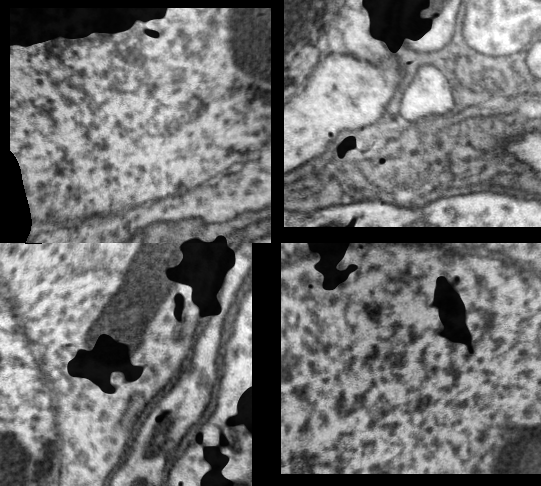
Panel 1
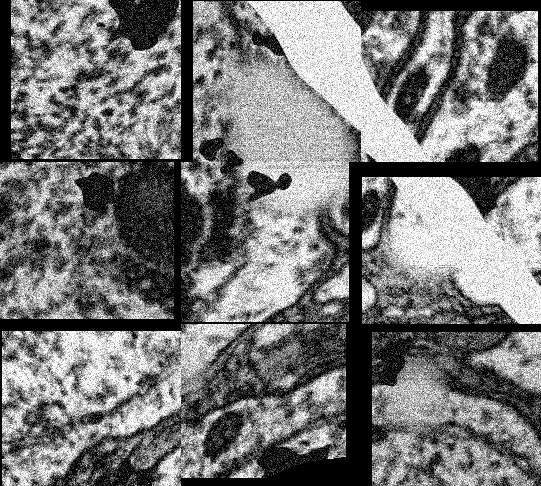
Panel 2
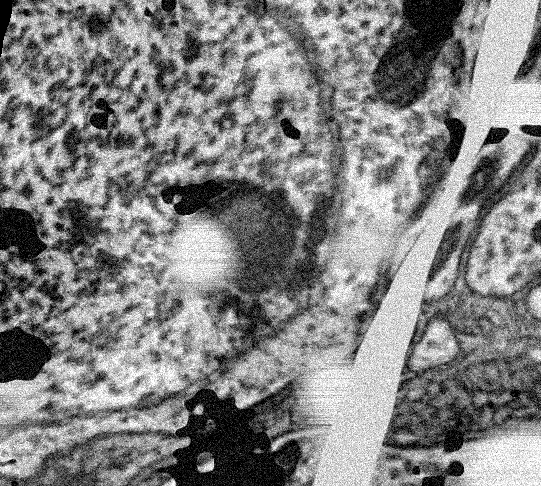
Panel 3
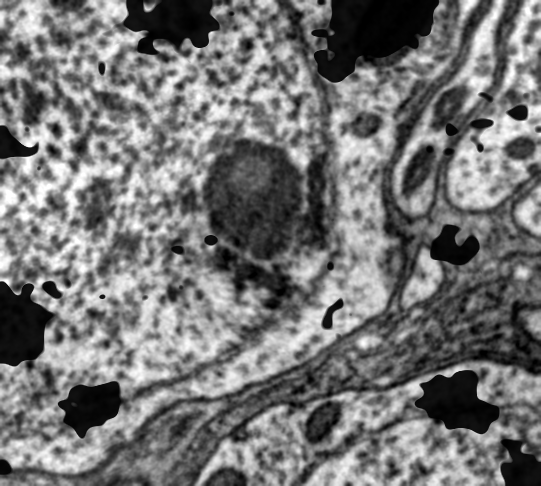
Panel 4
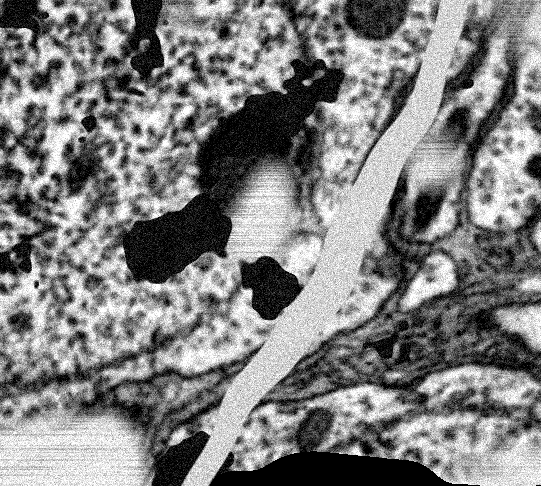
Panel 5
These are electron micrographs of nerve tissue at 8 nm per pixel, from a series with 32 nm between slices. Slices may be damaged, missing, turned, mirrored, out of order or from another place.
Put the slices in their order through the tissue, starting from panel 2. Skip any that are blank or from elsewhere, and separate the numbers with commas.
2, 4, 3, 1, 5

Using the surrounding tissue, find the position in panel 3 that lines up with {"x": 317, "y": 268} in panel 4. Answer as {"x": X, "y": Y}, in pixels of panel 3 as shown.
{"x": 293, "y": 312}

